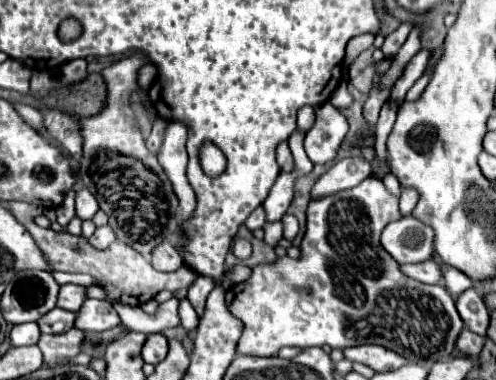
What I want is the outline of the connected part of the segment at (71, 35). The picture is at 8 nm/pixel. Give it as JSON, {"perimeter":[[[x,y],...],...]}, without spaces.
{"perimeter":[[[74,17],[64,19],[60,23],[60,27],[58,27],[58,36],[62,41],[78,39],[80,33],[82,33],[82,23],[78,19],[74,19]]]}

